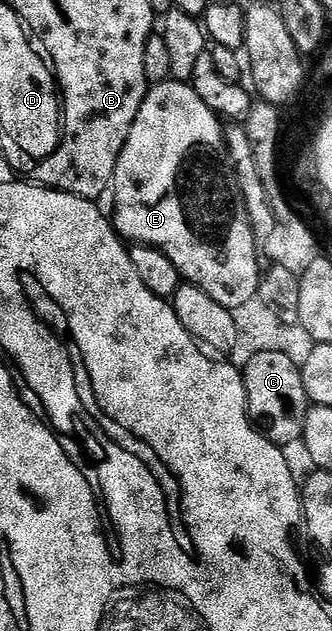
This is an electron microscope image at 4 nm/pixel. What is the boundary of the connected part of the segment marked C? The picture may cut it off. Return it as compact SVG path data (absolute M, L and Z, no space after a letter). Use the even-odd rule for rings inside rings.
M262 351L251 358L243 368L247 403L250 418L263 430L270 441L282 447L298 444L307 423L307 411L311 404L307 391L303 387L301 367L286 355L276 351Z

